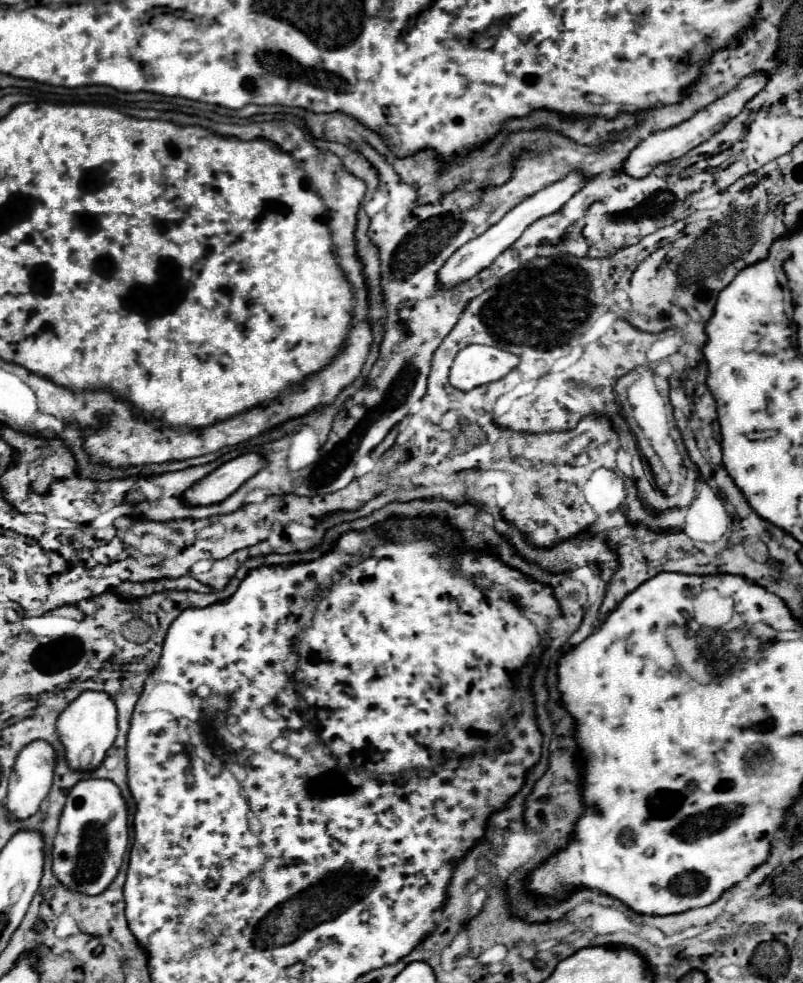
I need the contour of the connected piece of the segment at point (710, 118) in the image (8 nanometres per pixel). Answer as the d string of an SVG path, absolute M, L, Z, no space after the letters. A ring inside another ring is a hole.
M753 73L749 77L745 77L731 93L727 93L725 97L717 99L715 103L711 103L709 107L705 107L703 111L695 113L689 121L677 125L677 127L671 127L667 131L659 131L659 133L653 133L649 135L647 139L643 139L627 157L627 161L623 163L623 171L627 171L627 175L631 175L633 179L641 179L645 175L649 175L655 167L659 167L659 163L669 163L673 159L679 159L681 155L685 155L687 151L691 151L693 147L697 147L699 143L707 141L713 133L721 131L735 115L739 115L739 111L743 109L743 105L755 97L767 83L767 77L765 73Z

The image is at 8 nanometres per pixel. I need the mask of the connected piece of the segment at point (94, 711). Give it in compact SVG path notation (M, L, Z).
M83 691L59 717L57 733L71 769L95 769L117 735L117 707L105 691Z

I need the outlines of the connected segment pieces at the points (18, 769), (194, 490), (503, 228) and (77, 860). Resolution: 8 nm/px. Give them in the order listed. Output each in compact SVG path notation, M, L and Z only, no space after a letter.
M43 739L23 747L23 751L17 755L17 761L9 779L9 795L7 795L5 809L11 813L11 817L25 819L39 809L41 801L47 797L47 791L51 789L51 783L53 783L55 759L57 759L55 749L51 747L51 743L43 743Z
M245 453L237 459L223 463L211 475L195 483L191 489L185 491L187 505L213 505L235 493L247 479L257 475L265 465L263 455L259 453Z
M575 171L575 173L569 173L565 179L541 189L539 193L527 197L523 203L515 205L497 225L489 227L483 235L479 235L477 239L471 239L469 243L465 243L461 249L457 249L451 259L447 259L447 263L439 269L439 287L455 287L455 283L465 283L467 279L473 279L479 271L487 269L503 251L507 251L507 247L511 247L521 235L523 231L537 219L545 217L545 215L551 215L555 211L559 211L559 207L563 207L569 197L583 185L583 177Z
M81 779L69 793L53 843L53 873L69 889L97 895L109 887L127 849L127 803L111 779Z

